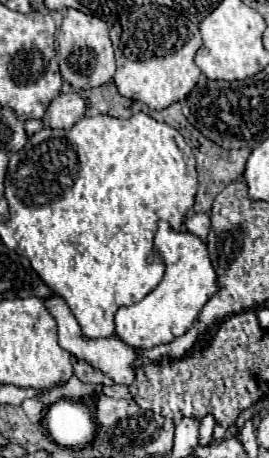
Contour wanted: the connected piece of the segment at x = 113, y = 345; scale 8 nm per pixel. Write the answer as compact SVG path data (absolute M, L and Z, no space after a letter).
M52 297L46 301L48 311L54 315L56 323L58 323L58 339L60 339L60 347L66 349L68 353L72 353L74 357L90 363L92 367L100 369L104 375L108 375L114 383L122 383L122 385L130 385L136 377L136 369L134 369L134 361L138 359L138 353L128 347L126 343L122 343L122 339L118 339L118 335L110 335L110 337L102 337L102 339L88 339L82 335L82 329L76 321L76 317L72 315L70 307L66 305L64 299L60 297Z

